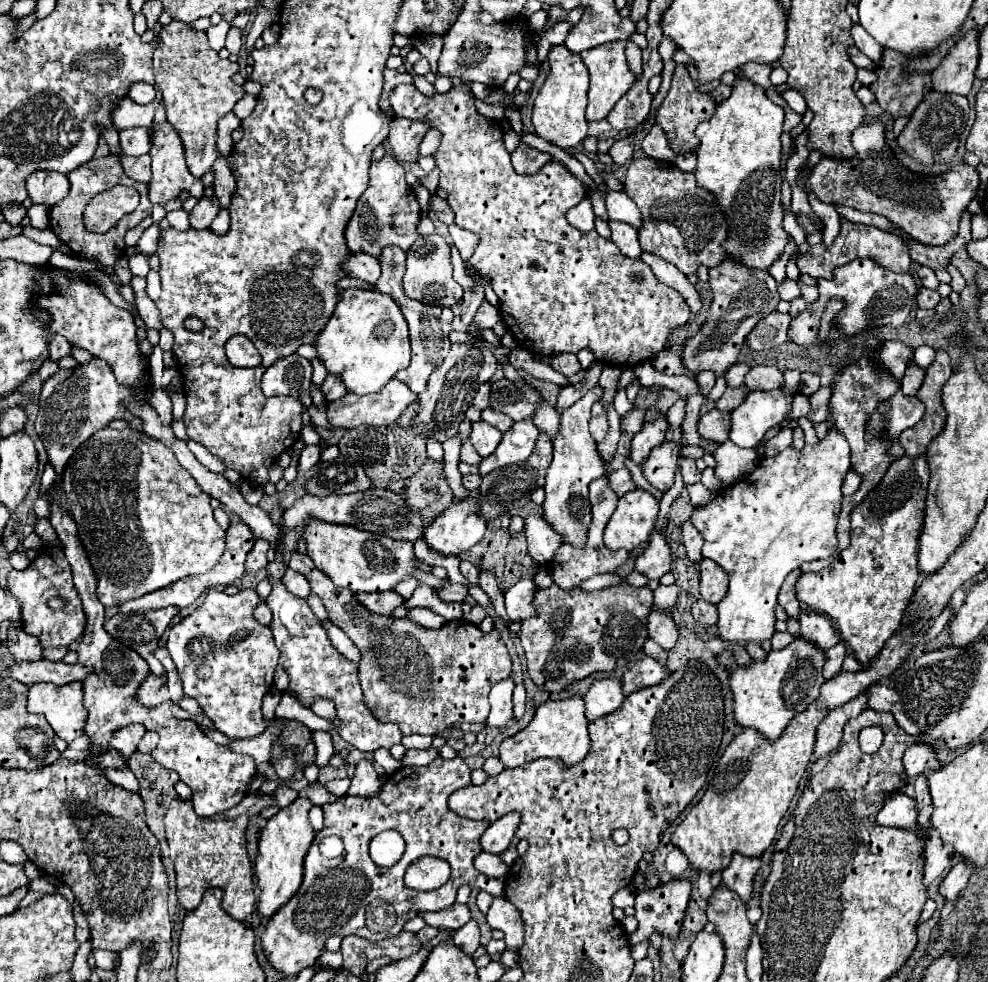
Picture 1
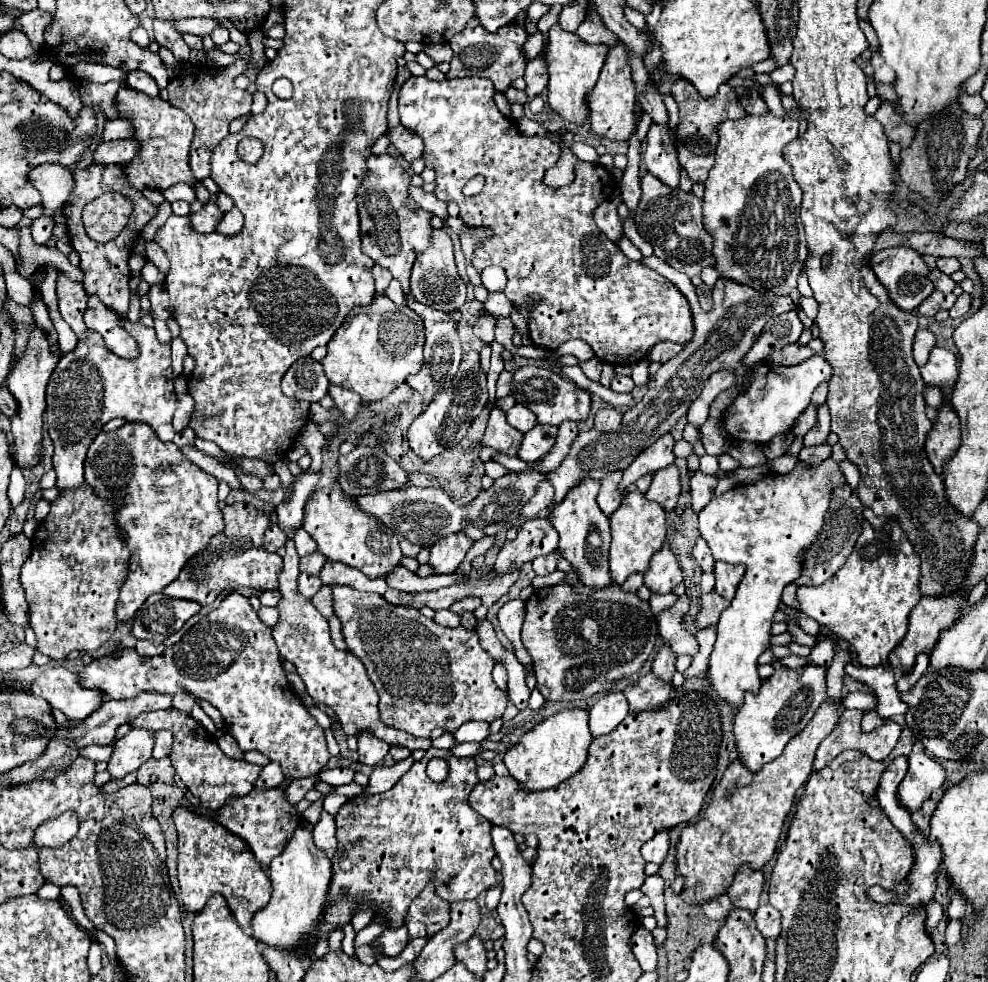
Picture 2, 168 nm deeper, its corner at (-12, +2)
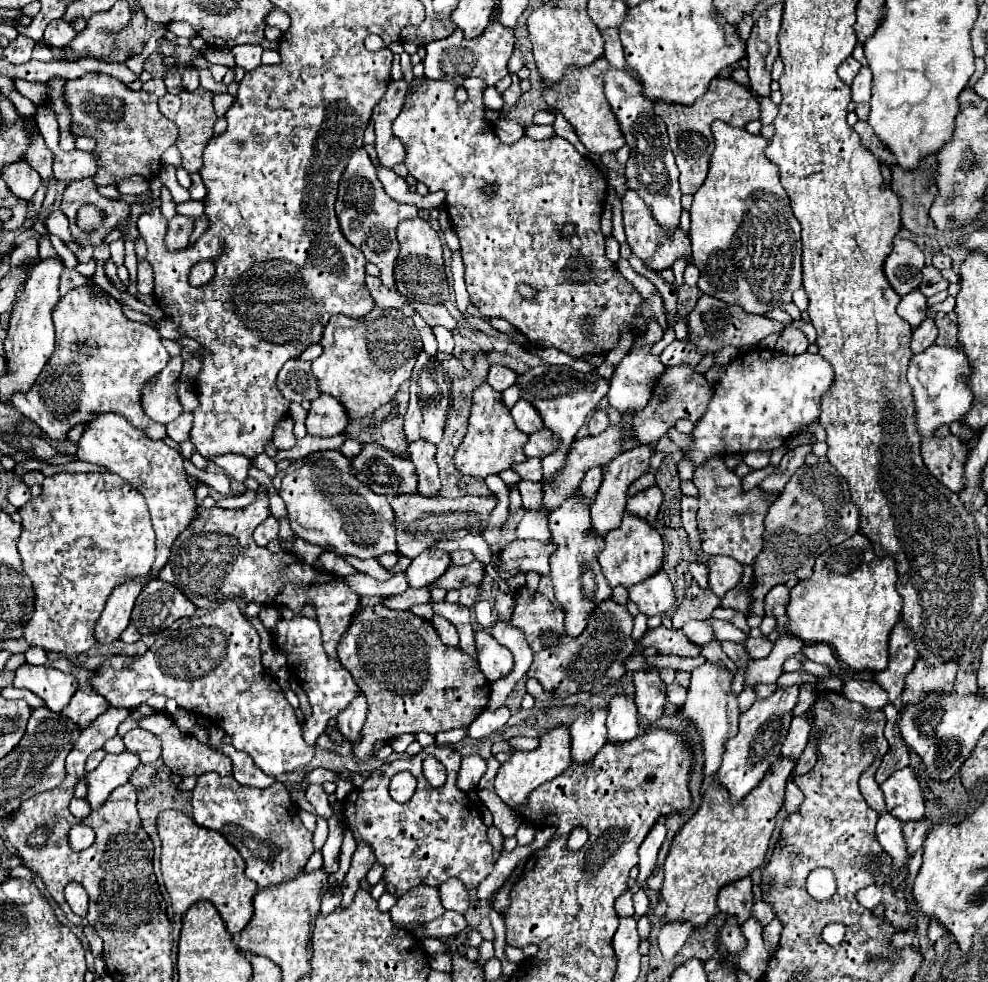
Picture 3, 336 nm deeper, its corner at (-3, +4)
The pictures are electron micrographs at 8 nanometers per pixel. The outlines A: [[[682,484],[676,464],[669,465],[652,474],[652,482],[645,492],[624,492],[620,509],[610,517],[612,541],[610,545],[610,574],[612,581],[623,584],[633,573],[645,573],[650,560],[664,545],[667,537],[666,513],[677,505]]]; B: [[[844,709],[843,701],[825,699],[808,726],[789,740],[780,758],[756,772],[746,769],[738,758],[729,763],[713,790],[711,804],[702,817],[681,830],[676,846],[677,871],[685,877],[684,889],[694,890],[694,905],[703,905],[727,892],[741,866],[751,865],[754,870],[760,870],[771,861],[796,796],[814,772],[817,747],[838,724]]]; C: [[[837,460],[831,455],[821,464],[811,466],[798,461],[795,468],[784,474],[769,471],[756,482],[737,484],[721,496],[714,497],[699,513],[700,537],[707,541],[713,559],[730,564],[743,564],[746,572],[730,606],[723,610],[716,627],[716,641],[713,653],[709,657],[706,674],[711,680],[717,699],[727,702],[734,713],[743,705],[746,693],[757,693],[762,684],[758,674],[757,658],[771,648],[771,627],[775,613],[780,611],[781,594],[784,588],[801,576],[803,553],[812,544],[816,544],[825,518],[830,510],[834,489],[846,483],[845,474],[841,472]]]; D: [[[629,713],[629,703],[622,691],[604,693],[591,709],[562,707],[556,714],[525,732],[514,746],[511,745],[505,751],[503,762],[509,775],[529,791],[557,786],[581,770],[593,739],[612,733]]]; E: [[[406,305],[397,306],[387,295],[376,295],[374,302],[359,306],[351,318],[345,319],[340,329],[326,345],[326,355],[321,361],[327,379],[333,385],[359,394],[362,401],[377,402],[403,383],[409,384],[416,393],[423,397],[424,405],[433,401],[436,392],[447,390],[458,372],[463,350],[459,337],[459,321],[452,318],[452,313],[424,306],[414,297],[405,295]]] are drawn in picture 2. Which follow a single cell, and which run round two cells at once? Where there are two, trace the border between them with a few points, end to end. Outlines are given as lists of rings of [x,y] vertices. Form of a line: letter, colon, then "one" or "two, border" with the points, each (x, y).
A: two, border (645, 492), (644, 495), (646, 497), (656, 501), (666, 512)
B: one
C: one
D: two, border (588, 709), (588, 727), (595, 737)
E: two, border (405, 305), (420, 318), (424, 330), (422, 364), (405, 380), (406, 382)

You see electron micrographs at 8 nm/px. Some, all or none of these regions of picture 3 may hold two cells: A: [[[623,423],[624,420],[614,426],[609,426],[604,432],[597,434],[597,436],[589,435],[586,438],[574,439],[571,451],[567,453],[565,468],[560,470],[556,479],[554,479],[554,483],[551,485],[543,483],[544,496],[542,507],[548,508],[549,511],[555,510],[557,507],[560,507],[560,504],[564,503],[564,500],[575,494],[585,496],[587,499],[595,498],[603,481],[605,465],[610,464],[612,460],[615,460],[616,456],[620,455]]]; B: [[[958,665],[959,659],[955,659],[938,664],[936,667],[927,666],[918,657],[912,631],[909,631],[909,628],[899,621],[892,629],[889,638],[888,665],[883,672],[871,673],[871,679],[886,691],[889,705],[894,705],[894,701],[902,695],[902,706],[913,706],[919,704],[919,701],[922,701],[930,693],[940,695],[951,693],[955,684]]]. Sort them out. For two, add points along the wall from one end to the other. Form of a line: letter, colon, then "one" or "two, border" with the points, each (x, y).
A: two, border (603, 470), (599, 466), (590, 467), (579, 481), (576, 488), (577, 493)
B: two, border (918, 659), (904, 678), (902, 694)

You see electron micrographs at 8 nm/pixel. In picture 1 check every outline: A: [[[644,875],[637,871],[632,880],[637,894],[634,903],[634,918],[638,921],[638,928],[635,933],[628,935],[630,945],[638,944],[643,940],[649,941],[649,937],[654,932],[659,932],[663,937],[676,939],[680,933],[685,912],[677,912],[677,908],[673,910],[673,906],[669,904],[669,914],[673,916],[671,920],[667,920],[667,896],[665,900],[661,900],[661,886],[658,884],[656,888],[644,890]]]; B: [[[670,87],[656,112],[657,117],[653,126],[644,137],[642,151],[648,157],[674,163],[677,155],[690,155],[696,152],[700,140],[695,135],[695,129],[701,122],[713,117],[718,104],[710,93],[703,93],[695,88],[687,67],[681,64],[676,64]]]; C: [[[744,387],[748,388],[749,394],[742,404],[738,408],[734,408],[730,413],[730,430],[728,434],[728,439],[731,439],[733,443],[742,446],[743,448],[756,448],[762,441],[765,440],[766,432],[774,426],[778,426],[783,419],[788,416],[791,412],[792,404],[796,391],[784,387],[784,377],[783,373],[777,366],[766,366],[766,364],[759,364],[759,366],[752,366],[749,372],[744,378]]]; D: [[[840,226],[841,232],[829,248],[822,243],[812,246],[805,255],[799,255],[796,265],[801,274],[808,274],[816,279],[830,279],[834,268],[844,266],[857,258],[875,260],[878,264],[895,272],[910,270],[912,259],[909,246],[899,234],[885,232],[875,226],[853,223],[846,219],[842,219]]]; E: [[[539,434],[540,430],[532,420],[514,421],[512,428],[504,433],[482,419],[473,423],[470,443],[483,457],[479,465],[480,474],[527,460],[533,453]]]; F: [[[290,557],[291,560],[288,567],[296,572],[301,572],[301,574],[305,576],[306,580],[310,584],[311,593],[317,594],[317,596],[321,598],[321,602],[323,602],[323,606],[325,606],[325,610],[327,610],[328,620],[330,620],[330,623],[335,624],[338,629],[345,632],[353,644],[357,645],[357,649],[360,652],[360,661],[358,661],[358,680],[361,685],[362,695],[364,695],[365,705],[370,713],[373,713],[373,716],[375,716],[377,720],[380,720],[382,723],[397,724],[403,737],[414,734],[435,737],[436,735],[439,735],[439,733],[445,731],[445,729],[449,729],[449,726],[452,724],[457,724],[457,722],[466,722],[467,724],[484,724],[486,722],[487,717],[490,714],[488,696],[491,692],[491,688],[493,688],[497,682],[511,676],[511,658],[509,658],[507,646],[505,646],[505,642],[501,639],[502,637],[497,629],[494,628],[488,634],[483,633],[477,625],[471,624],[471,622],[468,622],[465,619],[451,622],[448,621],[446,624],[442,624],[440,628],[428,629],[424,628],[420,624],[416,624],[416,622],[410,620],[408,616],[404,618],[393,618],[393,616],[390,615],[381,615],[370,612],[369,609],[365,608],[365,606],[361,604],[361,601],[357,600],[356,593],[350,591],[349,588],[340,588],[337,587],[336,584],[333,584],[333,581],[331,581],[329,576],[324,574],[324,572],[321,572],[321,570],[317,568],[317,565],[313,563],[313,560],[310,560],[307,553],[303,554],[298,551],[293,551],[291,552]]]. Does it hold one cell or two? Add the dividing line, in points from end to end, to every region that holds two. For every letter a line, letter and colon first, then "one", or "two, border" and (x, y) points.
A: one
B: two, border (656, 120), (664, 131), (668, 146), (676, 155)
C: two, border (783, 387), (779, 386), (774, 389), (759, 388), (749, 391)
D: one
E: two, border (504, 433), (495, 450), (483, 457)
F: one

